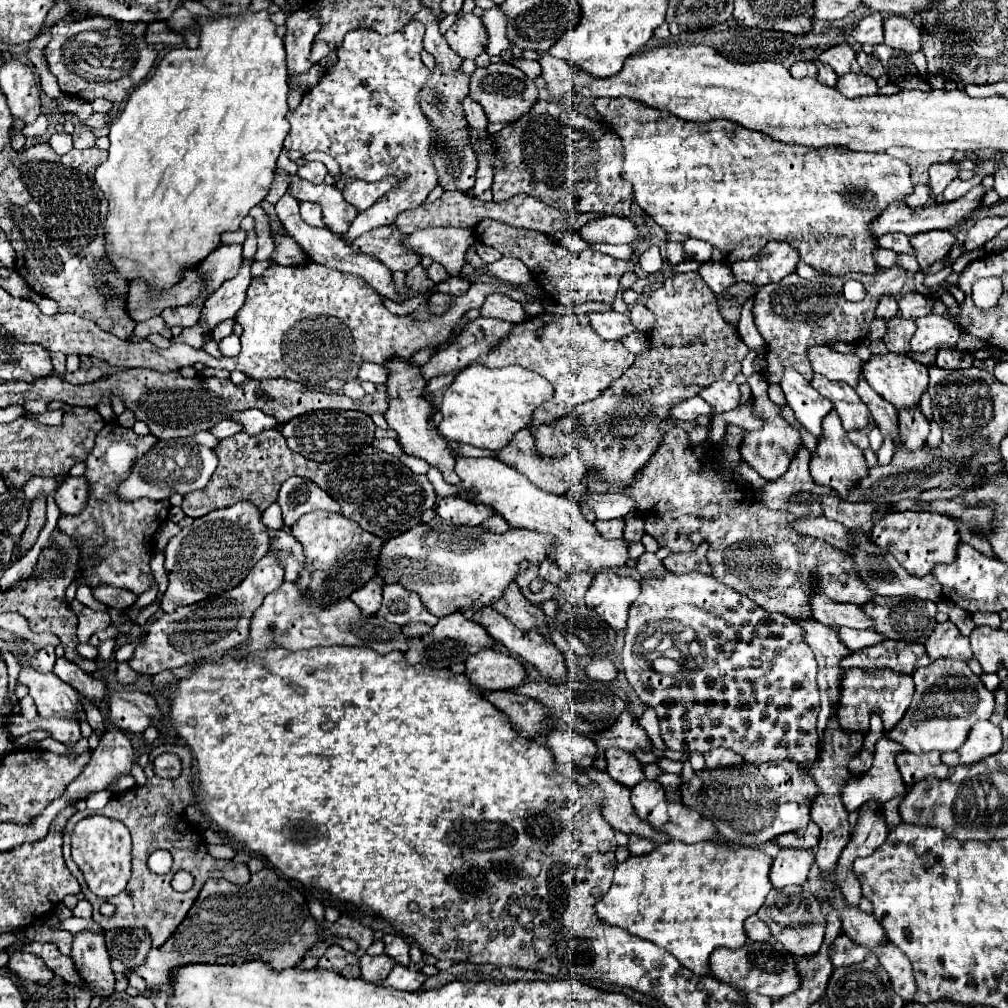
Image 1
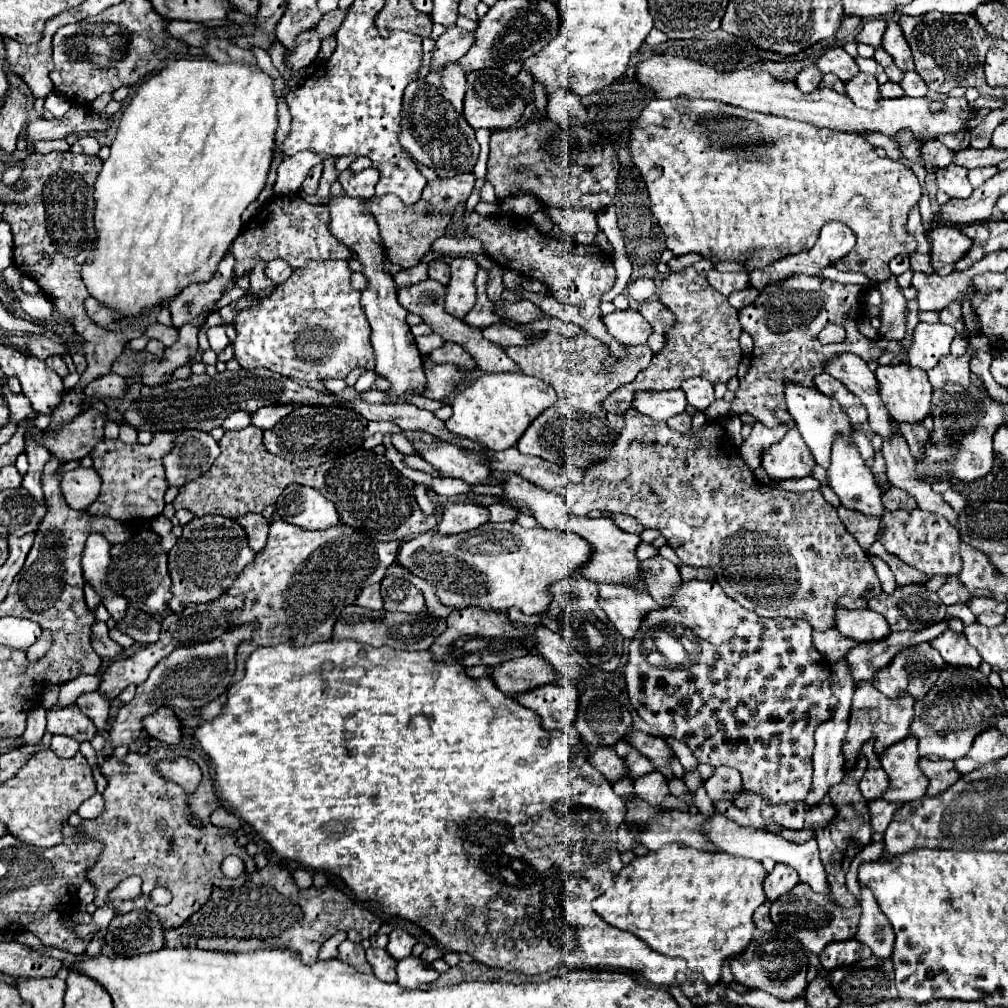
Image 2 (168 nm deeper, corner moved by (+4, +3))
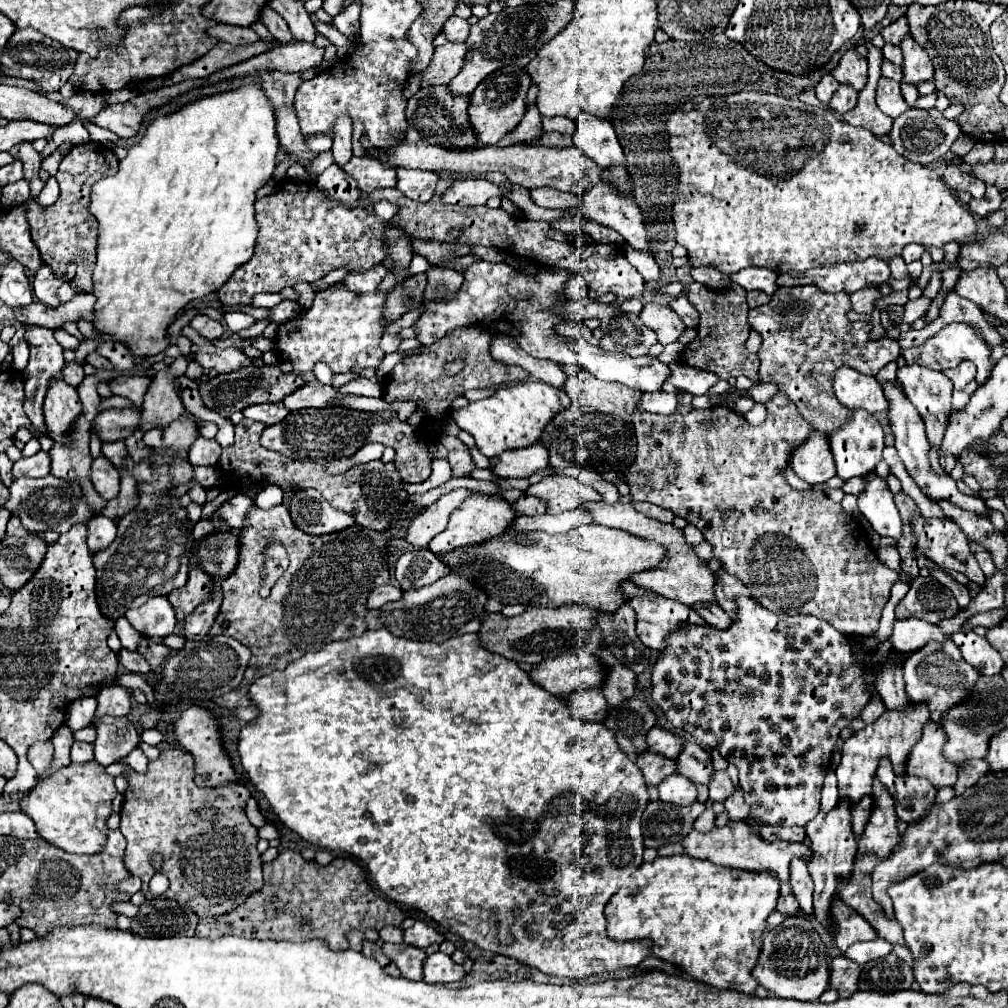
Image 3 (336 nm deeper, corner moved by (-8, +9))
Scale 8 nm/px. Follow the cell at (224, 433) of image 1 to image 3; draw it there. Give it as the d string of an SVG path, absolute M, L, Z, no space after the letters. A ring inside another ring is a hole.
M280 401L280 403L262 403L256 407L246 407L242 411L242 415L248 419L254 419L254 421L260 421L264 425L274 425L274 423L280 423L288 415L288 411L284 409L284 405Z

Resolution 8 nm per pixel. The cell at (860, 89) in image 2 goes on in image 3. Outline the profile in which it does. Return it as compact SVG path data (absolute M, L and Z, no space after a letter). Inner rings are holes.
M880 77L880 81L878 81L876 103L878 103L880 111L890 115L892 119L902 115L908 109L908 103L904 101L904 97L900 93L900 83L894 79L886 79L886 77Z

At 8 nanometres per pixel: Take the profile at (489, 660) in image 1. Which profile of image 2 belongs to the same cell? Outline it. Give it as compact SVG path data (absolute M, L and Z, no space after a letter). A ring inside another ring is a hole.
M526 655L494 667L492 673L498 689L510 697L550 685L556 681L554 667L540 655Z

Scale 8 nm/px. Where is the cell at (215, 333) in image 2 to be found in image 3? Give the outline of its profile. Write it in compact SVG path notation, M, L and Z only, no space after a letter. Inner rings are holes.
M226 313L224 317L224 323L230 331L242 331L242 329L248 329L256 319L250 317L250 315L244 315L244 313Z

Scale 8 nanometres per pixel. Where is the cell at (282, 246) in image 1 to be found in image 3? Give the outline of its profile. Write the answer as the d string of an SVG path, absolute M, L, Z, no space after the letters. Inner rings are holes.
M300 281L300 283L294 285L294 291L296 291L296 295L298 295L298 305L300 305L302 309L308 309L310 303L312 303L312 299L314 299L314 291L312 291L310 283Z

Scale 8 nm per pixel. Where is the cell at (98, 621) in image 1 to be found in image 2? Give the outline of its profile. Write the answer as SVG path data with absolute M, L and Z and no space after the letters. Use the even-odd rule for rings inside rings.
M100 621L92 627L92 647L100 657L108 657L108 659L116 659L124 651L118 643L114 643L108 637L108 627L106 623Z

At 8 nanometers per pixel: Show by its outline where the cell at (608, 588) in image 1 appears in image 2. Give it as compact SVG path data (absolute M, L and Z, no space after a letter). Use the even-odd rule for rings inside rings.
M628 587L628 595L626 597L600 599L600 607L604 609L608 619L616 625L616 629L626 639L632 639L636 635L636 631L640 629L644 617L650 611L660 609L660 605L650 595L636 593L636 589L632 589L632 587Z

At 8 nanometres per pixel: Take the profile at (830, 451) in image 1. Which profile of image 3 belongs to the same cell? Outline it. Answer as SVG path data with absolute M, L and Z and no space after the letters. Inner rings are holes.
M874 471L862 475L866 487L858 495L858 509L870 521L874 531L882 537L900 539L902 519L894 505L894 493L888 489L886 479L878 477Z

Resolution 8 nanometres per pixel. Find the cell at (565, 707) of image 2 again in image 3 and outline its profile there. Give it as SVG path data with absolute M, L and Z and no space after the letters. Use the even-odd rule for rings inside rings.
M600 689L576 691L568 697L568 703L572 707L572 715L580 721L602 721L608 709L608 703Z

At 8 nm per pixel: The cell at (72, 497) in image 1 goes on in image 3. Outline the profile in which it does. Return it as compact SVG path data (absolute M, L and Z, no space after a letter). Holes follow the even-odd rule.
M98 457L92 463L92 471L90 471L90 479L94 489L100 493L102 499L114 499L120 491L120 475L118 469L106 459L106 457Z

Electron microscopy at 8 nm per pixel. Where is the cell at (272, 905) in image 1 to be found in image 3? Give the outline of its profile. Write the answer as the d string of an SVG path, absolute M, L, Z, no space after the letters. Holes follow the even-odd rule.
M286 849L272 863L264 863L264 887L252 893L234 911L200 919L196 927L198 937L224 937L240 935L250 939L276 939L276 941L308 941L322 939L330 949L348 949L346 931L368 927L380 931L384 925L400 925L404 911L398 903L380 897L374 885L366 883L366 875L360 865L348 857L336 857L328 867L308 863L298 851Z

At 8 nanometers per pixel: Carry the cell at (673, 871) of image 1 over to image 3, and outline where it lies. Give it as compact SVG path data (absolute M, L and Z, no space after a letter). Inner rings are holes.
M672 855L642 863L608 901L604 915L612 939L650 939L660 945L656 957L682 965L686 975L752 995L758 985L752 969L760 955L766 917L774 911L778 895L780 879L766 871L718 869L708 859Z

